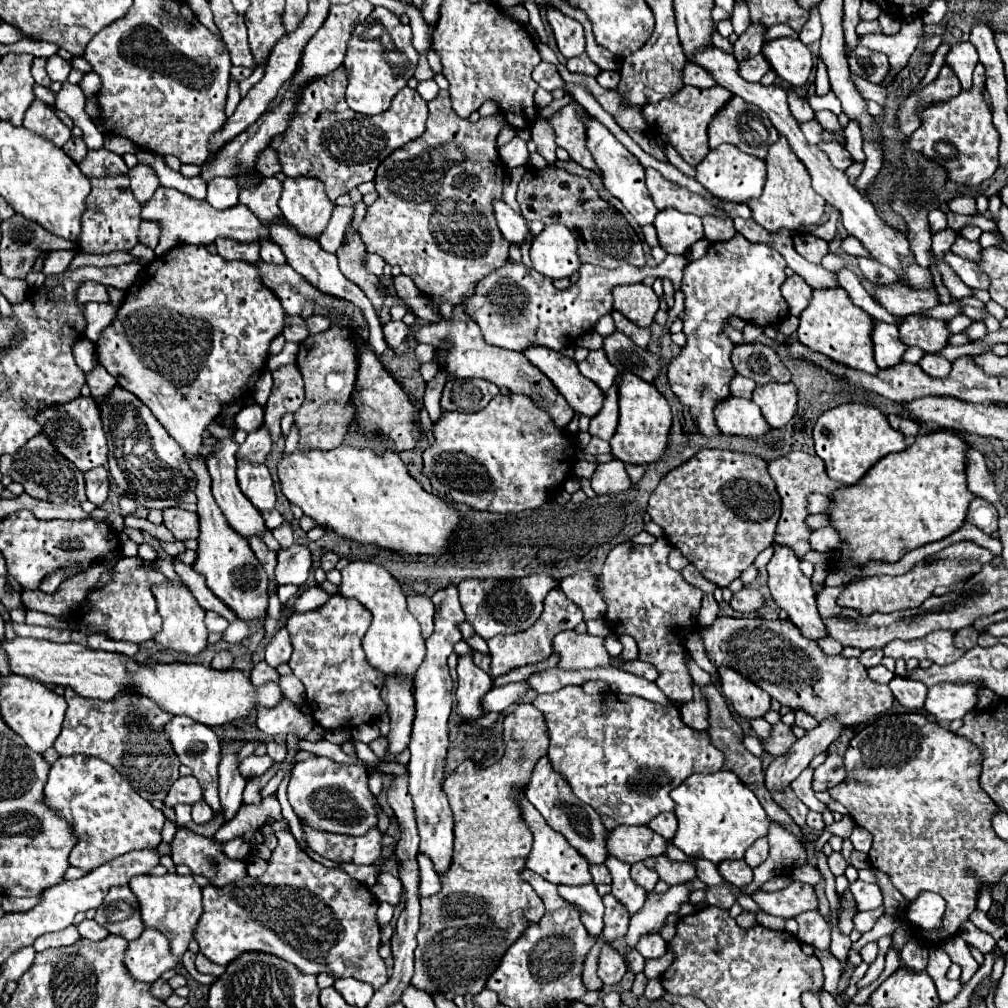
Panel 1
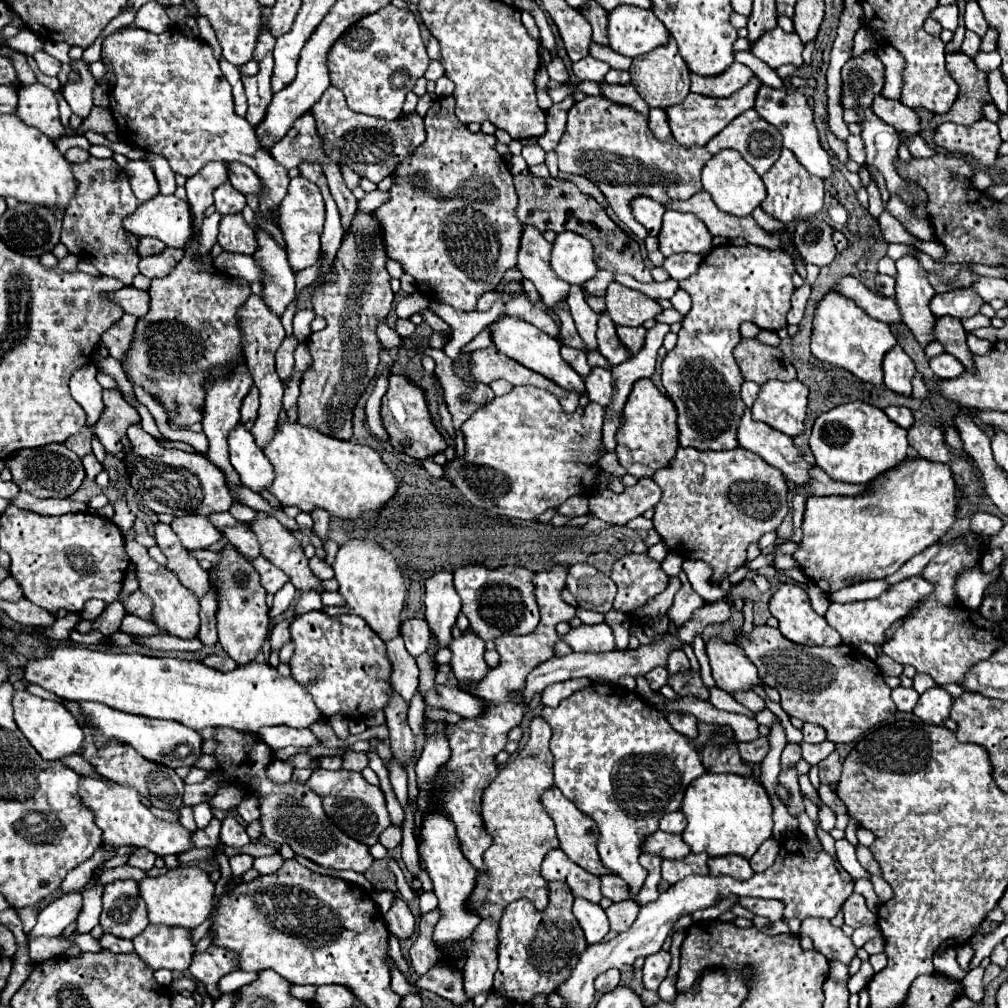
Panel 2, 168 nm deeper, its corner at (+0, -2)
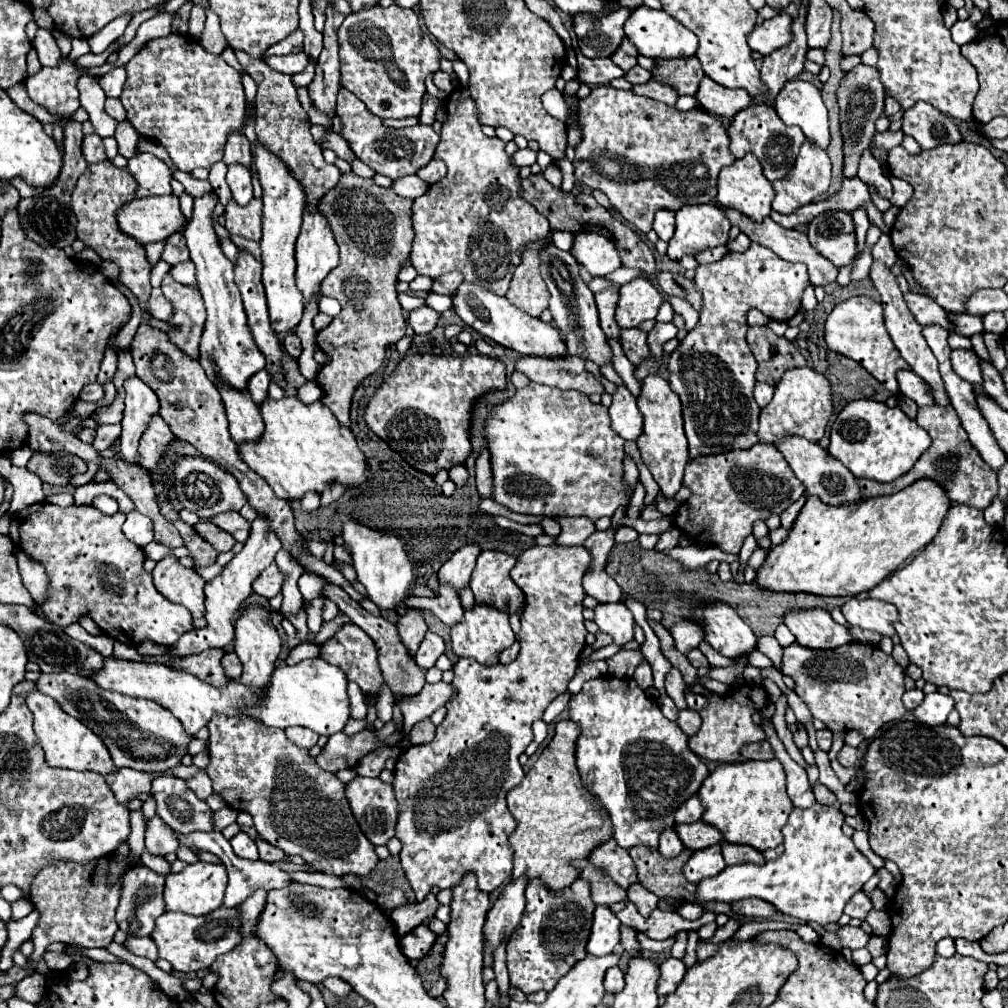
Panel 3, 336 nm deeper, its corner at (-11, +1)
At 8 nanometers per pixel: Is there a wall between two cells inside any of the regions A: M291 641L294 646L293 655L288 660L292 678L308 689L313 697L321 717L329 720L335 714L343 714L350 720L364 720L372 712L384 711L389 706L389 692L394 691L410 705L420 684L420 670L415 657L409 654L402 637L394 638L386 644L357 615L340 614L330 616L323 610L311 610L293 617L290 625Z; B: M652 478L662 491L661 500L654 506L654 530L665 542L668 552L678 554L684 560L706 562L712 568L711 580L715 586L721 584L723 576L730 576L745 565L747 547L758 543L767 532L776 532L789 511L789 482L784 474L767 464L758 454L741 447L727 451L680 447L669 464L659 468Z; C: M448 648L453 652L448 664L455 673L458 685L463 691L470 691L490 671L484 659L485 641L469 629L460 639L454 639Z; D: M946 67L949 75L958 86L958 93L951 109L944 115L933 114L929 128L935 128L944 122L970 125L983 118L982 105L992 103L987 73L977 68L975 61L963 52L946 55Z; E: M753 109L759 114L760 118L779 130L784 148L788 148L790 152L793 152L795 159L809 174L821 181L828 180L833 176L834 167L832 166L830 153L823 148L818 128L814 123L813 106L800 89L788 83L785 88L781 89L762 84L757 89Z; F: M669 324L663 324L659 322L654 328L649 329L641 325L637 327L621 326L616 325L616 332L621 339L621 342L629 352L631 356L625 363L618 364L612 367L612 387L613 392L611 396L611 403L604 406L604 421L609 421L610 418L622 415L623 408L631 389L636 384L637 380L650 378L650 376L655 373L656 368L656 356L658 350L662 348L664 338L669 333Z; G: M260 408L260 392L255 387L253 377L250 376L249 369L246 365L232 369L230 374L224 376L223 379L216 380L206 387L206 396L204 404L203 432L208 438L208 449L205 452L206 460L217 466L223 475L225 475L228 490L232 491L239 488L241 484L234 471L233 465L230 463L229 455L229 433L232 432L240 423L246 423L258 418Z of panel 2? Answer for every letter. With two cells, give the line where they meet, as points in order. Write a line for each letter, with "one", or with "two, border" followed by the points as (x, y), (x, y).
A: two, border (385, 644), (386, 655), (391, 666), (389, 680), (392, 690)
B: one
C: one
D: one
E: one
F: two, border (648, 331), (640, 350), (631, 355)
G: two, border (253, 384), (241, 401), (239, 409), (240, 422)

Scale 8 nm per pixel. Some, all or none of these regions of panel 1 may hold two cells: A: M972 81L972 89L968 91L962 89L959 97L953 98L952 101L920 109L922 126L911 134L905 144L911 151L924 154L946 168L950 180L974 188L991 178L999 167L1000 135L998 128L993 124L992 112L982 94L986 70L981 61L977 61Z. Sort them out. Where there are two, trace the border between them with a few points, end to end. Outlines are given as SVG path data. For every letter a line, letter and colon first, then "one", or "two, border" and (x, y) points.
A: one

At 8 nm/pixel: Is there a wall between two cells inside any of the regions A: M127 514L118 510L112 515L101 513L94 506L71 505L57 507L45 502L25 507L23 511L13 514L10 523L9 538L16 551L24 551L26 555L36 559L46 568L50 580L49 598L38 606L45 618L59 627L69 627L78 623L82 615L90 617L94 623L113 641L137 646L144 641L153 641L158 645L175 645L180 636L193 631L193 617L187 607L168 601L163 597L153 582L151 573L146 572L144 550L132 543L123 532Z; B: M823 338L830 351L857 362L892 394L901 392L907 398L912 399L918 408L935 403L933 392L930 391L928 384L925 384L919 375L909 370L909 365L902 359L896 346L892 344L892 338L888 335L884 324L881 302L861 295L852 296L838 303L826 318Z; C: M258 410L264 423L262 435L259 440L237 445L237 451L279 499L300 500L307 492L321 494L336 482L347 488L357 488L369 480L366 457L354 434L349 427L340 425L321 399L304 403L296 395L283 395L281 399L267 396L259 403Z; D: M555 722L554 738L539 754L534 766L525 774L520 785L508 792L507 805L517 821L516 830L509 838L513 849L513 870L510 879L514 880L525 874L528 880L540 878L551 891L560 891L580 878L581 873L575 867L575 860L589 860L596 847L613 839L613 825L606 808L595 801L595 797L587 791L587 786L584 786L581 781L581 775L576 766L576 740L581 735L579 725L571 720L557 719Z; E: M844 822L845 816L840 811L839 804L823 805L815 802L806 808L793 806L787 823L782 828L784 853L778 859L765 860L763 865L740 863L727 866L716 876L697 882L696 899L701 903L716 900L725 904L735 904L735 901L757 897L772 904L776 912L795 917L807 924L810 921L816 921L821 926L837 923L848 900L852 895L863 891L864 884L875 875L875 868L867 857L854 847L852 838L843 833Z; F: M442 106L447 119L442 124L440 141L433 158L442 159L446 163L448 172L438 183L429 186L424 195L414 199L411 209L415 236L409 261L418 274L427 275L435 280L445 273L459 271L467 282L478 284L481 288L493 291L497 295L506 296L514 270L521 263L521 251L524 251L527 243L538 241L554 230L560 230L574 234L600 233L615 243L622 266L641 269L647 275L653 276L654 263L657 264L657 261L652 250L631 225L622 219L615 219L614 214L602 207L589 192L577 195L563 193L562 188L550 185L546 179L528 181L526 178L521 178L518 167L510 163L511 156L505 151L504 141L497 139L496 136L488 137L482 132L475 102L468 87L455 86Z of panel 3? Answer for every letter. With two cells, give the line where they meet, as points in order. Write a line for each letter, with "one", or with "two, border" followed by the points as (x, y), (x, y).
A: one
B: two, border (908, 370), (901, 369), (896, 374), (899, 391)
C: one
D: one
E: one
F: two, border (520, 177), (520, 195), (548, 222), (552, 230)

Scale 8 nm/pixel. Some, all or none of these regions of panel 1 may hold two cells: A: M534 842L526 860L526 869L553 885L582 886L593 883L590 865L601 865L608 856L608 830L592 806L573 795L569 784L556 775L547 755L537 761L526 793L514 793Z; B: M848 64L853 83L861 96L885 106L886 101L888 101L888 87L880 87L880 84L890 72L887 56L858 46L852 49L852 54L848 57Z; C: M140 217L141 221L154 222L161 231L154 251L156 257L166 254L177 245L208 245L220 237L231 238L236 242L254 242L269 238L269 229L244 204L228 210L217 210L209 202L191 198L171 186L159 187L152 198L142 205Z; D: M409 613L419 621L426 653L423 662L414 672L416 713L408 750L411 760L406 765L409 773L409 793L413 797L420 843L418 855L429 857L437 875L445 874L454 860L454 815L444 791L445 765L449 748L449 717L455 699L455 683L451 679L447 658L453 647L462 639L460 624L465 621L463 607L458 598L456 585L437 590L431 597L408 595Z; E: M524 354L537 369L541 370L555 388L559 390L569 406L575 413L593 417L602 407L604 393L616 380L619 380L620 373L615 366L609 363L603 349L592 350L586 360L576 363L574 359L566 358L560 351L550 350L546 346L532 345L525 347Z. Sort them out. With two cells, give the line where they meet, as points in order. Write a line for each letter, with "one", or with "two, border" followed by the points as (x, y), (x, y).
A: two, border (526, 793), (526, 798), (540, 815), (589, 865)
B: two, border (852, 75), (864, 77), (879, 85)
C: one
D: two, border (430, 597), (429, 599), (434, 610), (433, 629), (425, 639)
E: two, border (577, 363), (576, 366), (580, 373), (592, 381), (603, 393)

